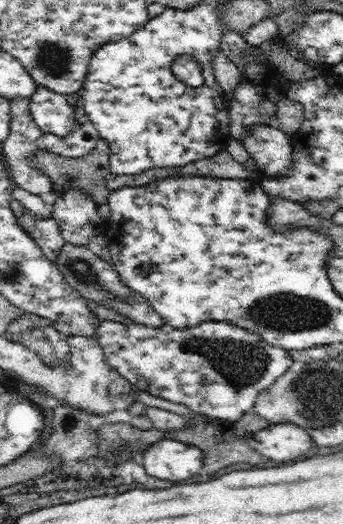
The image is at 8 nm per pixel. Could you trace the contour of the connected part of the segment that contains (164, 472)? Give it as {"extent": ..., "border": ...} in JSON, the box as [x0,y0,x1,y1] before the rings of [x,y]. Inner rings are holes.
{"extent":[143,438,203,480],"border":[[[171,438],[147,446],[143,454],[147,474],[163,480],[187,480],[203,466],[203,451],[199,447]]]}

